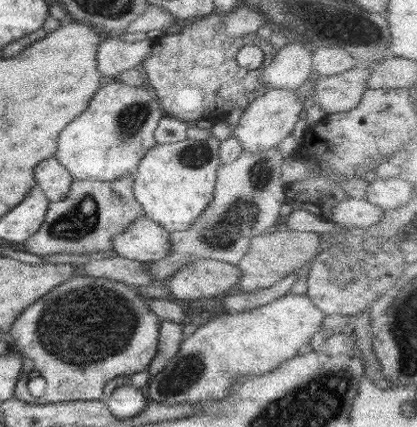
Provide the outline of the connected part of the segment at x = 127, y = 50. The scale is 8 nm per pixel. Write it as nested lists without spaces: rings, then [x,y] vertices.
[[[111,35],[100,41],[96,50],[96,69],[106,77],[119,79],[125,69],[132,69],[152,50],[152,39],[143,41],[120,40],[119,37]]]

